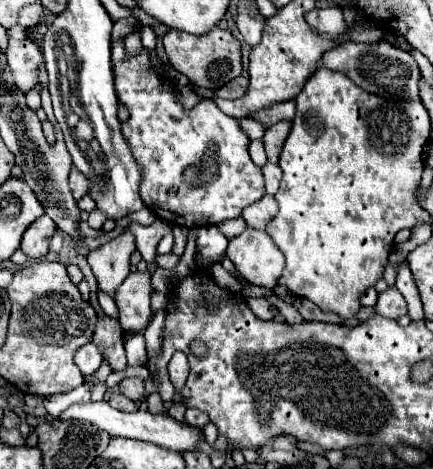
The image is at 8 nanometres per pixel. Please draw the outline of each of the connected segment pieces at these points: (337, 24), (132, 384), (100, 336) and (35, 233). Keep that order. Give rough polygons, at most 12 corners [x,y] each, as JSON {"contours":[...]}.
{"contours":[[[339,7],[313,9],[305,21],[321,35],[347,31]],[[125,377],[119,391],[131,401],[145,397],[145,379]],[[99,317],[93,343],[113,373],[127,369],[123,331]],[[47,215],[31,223],[21,239],[27,257],[47,255],[55,223]]]}

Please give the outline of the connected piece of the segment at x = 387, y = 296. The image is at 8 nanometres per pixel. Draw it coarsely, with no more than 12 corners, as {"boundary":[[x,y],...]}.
{"boundary":[[395,287],[379,293],[375,313],[397,319],[407,313]]}

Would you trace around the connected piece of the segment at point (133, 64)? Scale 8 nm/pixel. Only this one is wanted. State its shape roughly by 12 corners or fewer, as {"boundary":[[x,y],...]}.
{"boundary":[[113,39],[141,199],[187,229],[265,195],[249,139]]}

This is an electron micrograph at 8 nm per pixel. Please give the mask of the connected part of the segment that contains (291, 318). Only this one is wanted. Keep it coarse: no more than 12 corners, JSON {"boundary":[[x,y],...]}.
{"boundary":[[281,301],[281,317],[285,323],[303,323],[297,309]]}

